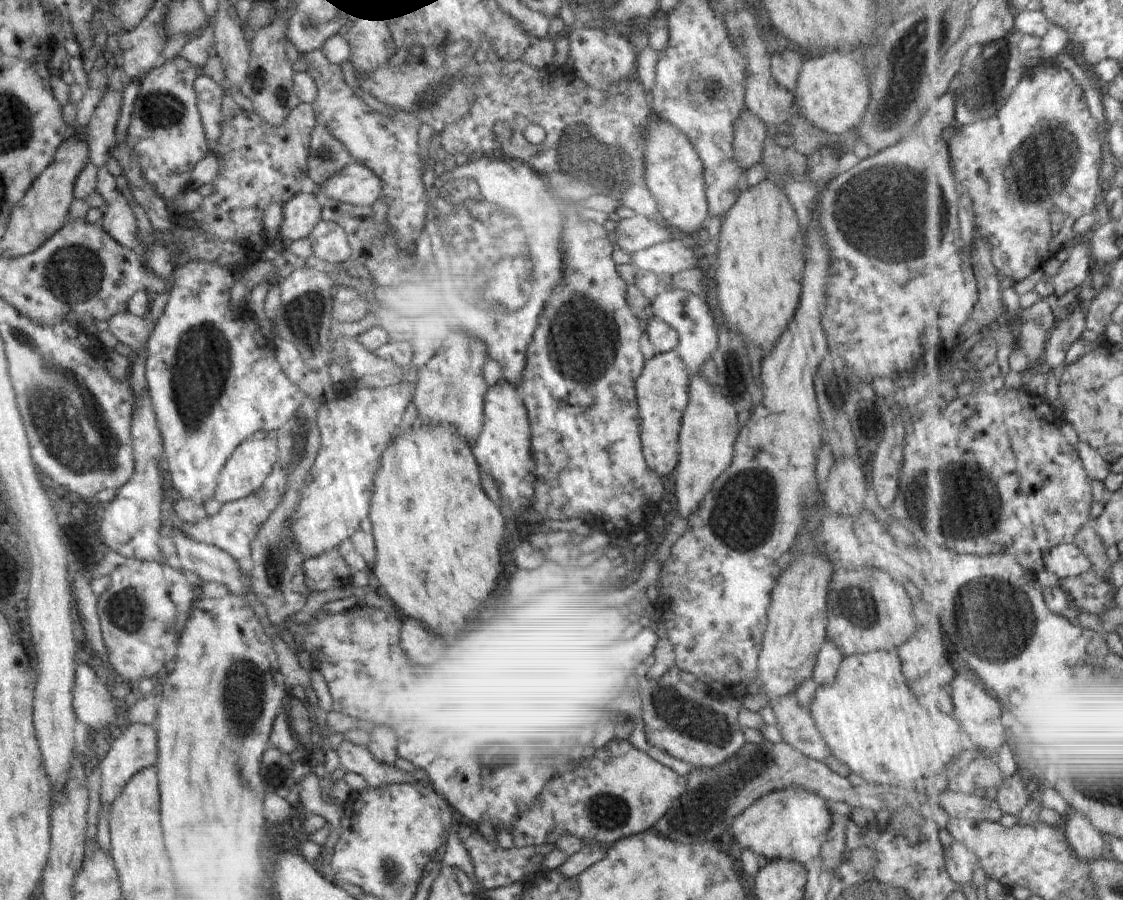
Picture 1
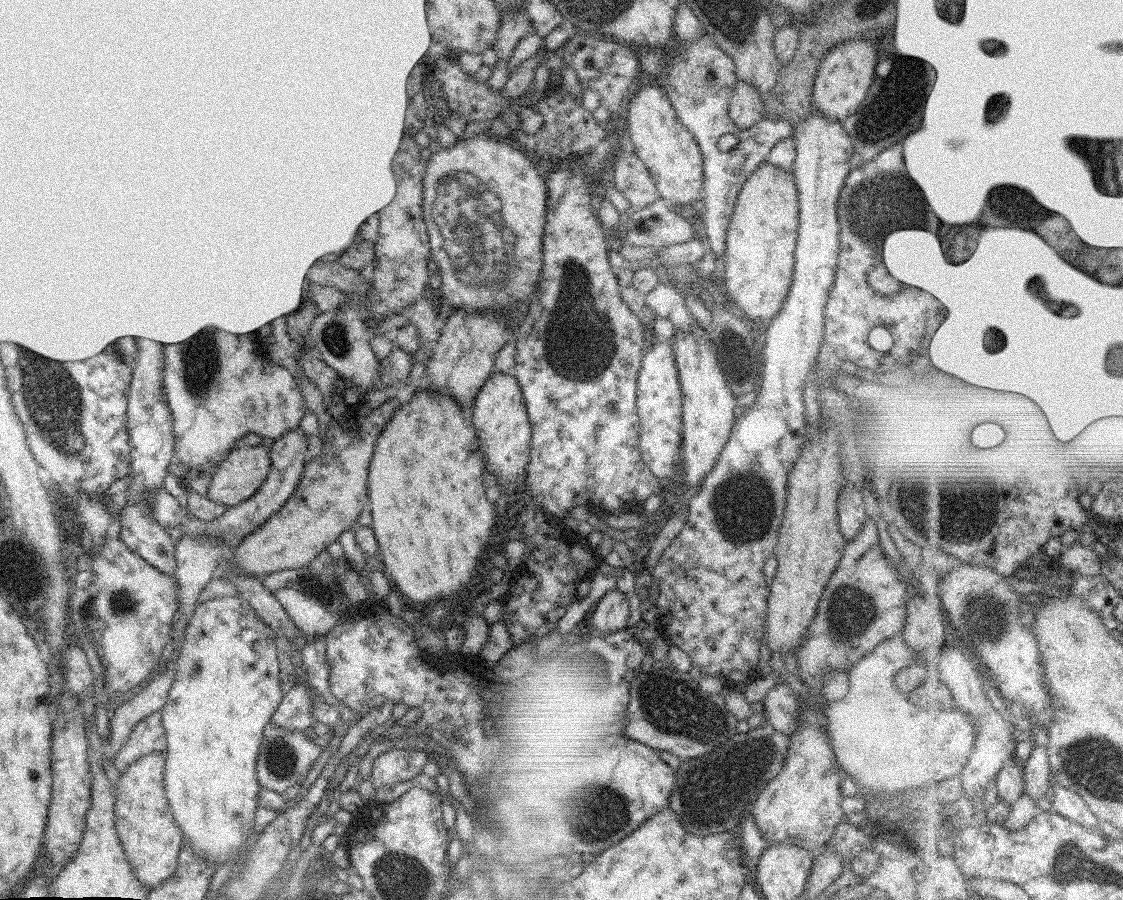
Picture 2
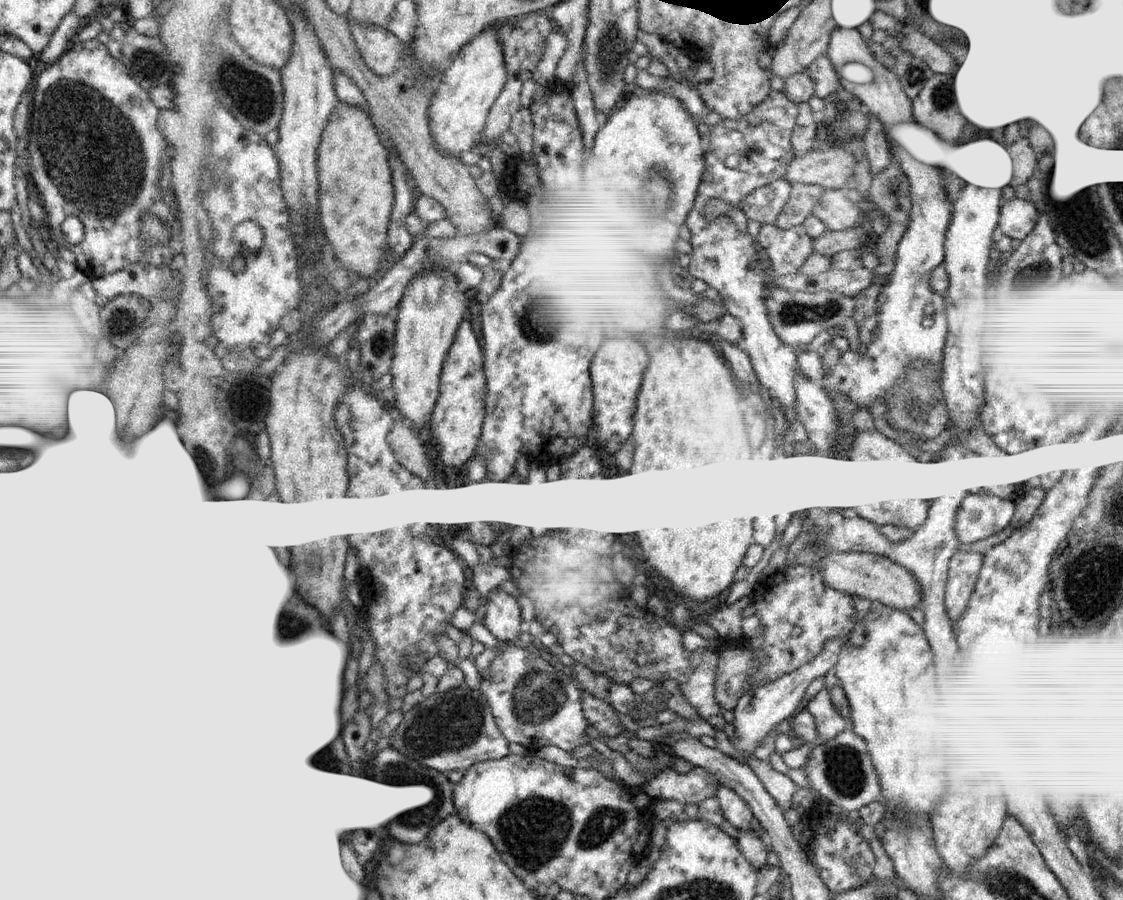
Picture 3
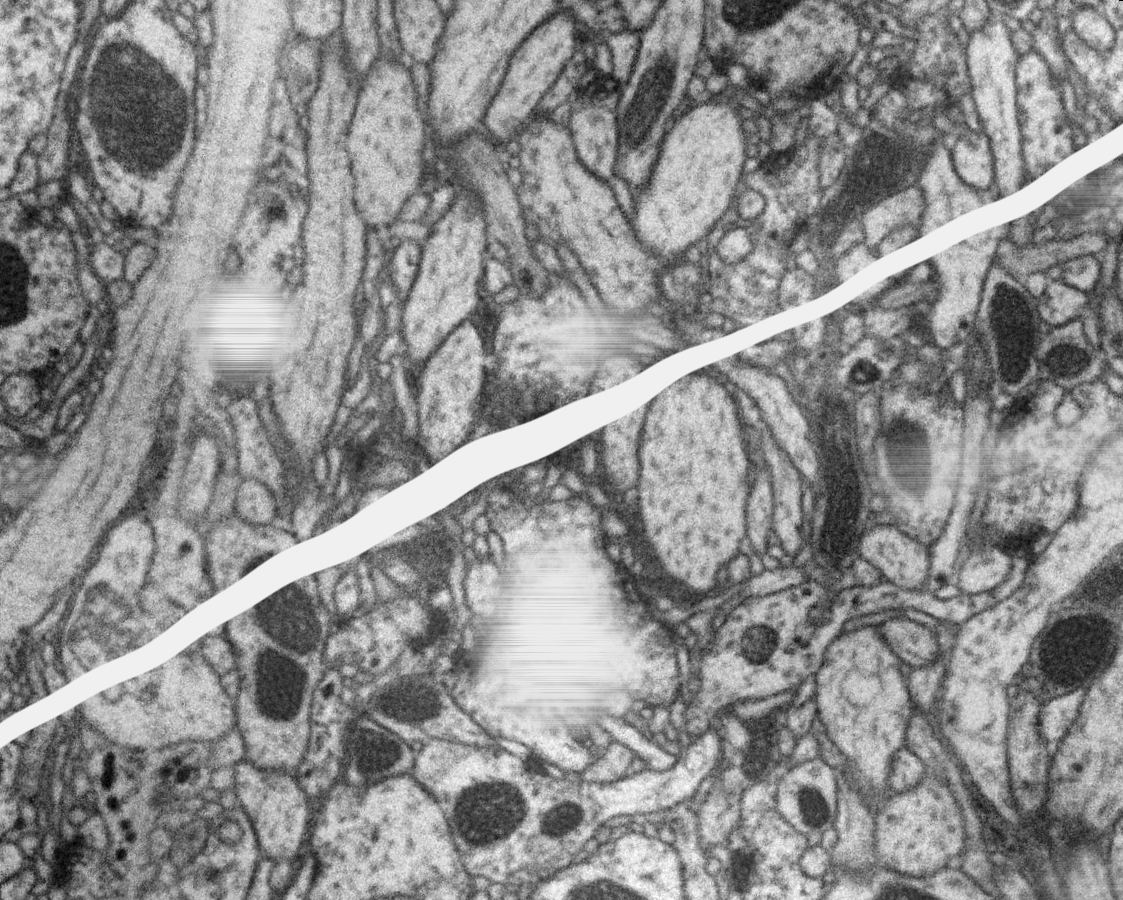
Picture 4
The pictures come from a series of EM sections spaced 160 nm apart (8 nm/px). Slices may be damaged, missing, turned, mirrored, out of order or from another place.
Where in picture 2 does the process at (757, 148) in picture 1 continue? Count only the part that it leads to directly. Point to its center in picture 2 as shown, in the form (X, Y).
(746, 106)

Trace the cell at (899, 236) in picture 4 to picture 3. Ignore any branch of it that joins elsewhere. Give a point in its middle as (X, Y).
(874, 145)

